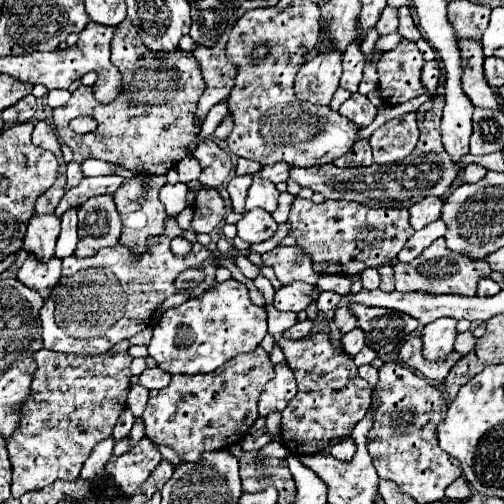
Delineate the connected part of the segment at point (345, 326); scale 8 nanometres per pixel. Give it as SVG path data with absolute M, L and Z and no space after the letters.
M347 306L337 308L337 310L335 310L335 316L333 316L331 322L333 322L335 328L341 330L341 334L347 334L349 330L357 328L357 318L355 318L355 314L351 312L351 308L347 308Z

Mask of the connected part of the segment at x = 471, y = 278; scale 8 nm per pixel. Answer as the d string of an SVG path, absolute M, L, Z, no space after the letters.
M445 238L435 240L431 246L427 246L421 256L417 256L411 264L397 262L393 266L395 270L395 290L409 292L409 290L421 290L429 294L463 294L463 296L475 296L477 282L485 278L485 274L491 274L489 264L473 258L465 258L463 254L453 254L453 250L447 248Z

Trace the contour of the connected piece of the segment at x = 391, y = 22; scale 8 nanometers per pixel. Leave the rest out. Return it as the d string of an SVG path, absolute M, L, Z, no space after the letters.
M387 6L383 12L381 12L381 18L377 22L377 32L379 34L389 34L389 32L395 32L397 30L397 10Z

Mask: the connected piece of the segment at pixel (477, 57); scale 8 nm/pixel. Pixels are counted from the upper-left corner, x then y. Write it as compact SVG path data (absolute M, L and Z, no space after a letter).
M459 38L459 46L461 46L461 58L463 58L463 76L461 76L461 84L465 88L467 98L481 108L499 108L499 96L497 92L485 82L483 76L483 44L481 42L473 42L473 40L461 40Z

